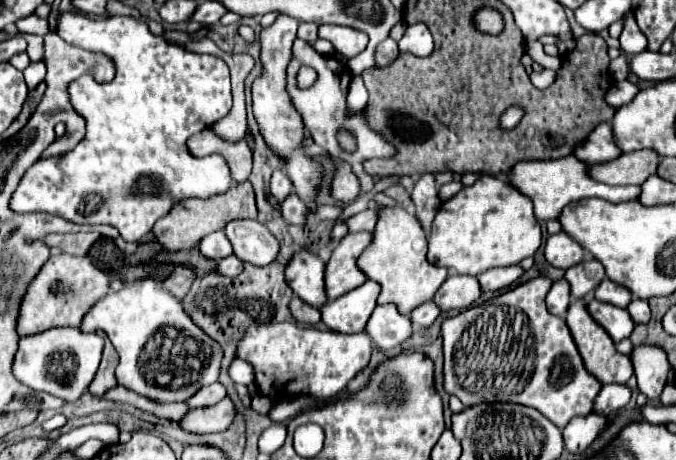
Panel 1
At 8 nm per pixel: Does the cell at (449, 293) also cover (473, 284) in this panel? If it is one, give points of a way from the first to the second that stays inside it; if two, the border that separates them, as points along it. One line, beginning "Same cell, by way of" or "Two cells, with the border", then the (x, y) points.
Same cell, by way of (461, 282)

